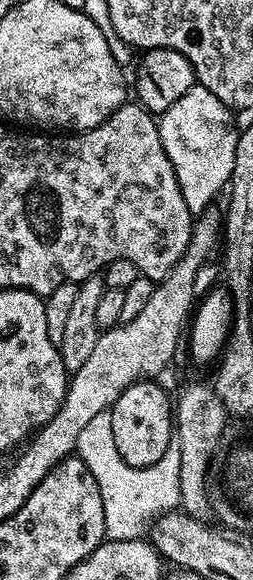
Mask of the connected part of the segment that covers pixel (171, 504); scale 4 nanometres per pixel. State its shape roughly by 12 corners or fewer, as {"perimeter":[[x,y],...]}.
{"perimeter":[[109,411],[75,455],[106,501],[108,538],[140,539],[181,507],[179,465],[127,465]]}

